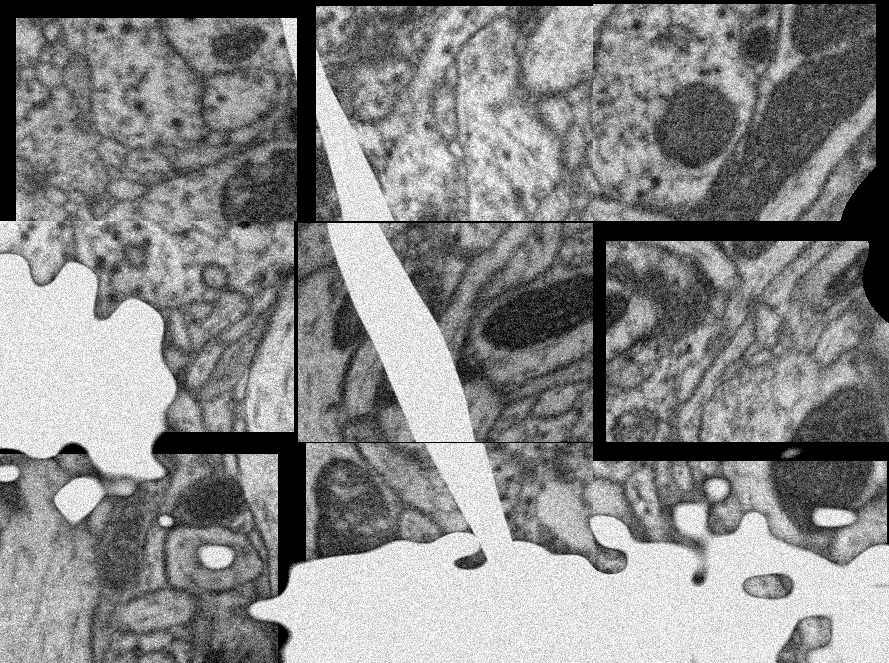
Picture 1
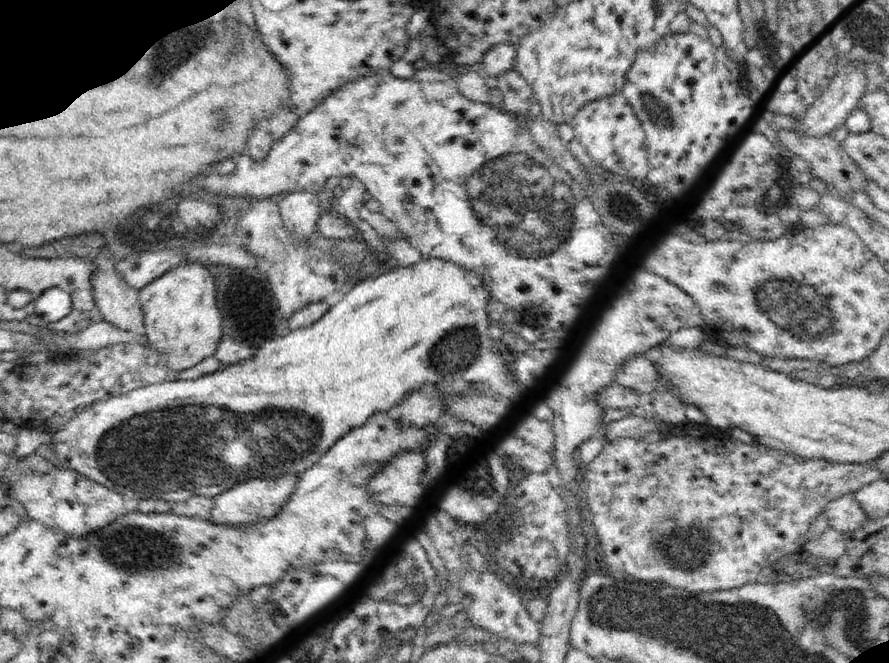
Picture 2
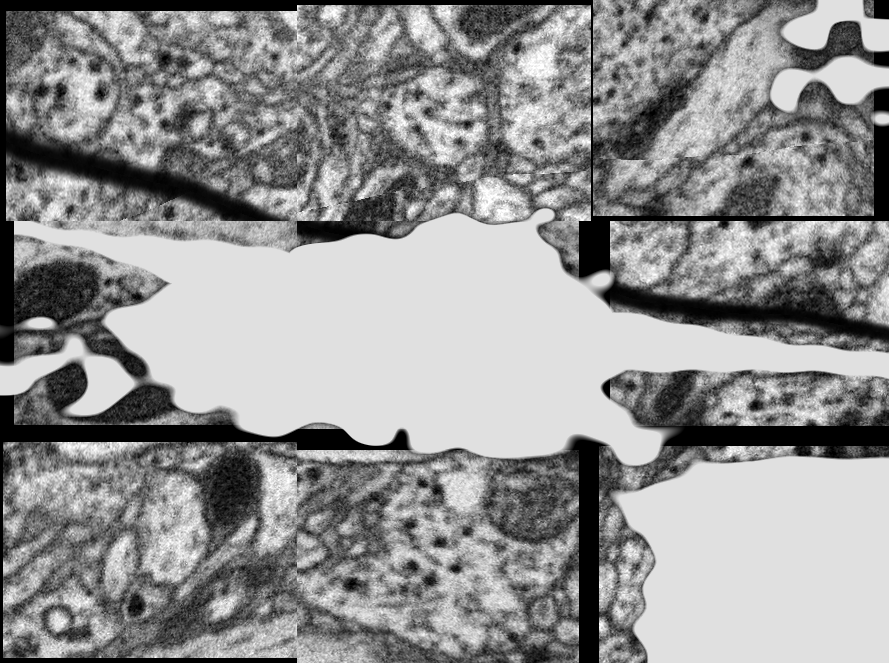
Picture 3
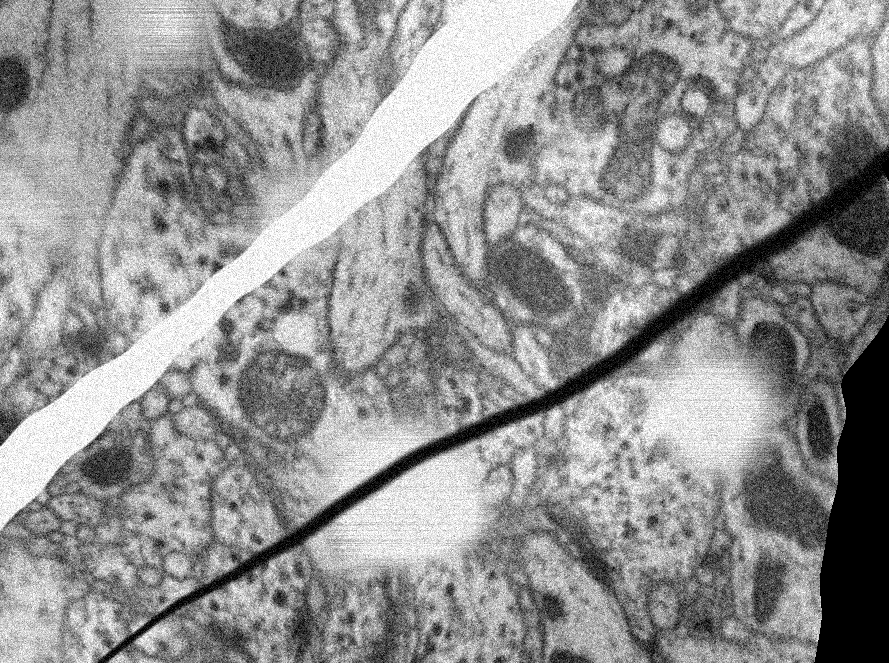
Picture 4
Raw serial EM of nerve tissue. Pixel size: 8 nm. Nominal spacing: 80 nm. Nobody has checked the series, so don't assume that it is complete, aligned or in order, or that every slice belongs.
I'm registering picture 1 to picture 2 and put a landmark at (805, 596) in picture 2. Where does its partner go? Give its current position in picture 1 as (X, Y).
(796, 31)

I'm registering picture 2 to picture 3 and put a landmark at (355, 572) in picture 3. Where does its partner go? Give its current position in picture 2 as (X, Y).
(328, 166)

